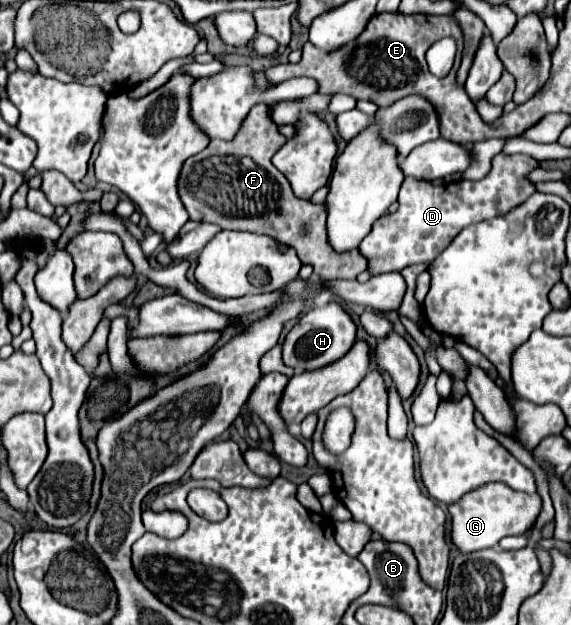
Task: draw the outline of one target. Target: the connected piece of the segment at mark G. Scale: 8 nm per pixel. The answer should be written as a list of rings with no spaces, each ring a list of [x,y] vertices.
[[[489,483],[465,495],[465,499],[447,507],[451,515],[451,543],[461,553],[495,547],[507,535],[523,535],[541,511],[541,497],[537,493],[517,493],[503,483]]]

